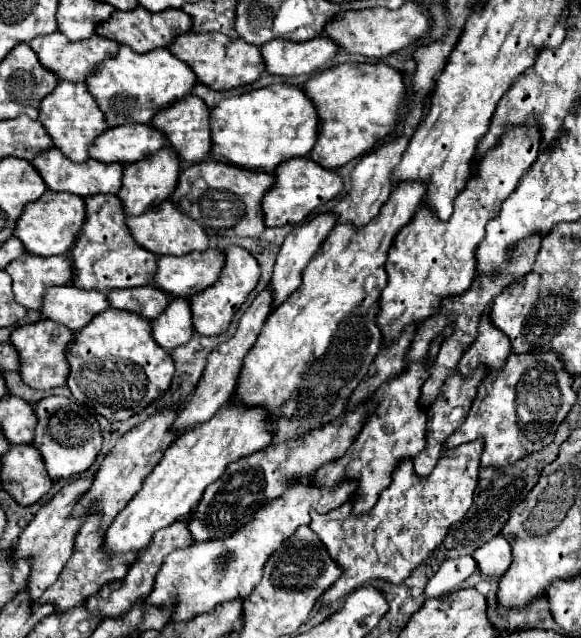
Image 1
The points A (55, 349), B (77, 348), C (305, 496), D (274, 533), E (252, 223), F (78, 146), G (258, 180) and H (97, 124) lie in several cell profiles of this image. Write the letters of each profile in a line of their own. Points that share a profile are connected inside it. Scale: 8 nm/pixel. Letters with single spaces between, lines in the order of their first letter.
A
B
C D
E G
F H

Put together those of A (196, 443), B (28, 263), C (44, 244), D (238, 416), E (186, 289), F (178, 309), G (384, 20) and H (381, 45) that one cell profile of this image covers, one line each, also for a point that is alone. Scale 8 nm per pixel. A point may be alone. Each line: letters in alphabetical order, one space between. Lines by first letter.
A D
B
C
E
F
G H

